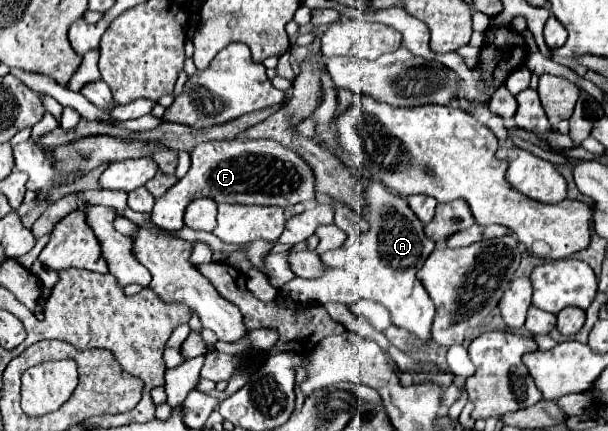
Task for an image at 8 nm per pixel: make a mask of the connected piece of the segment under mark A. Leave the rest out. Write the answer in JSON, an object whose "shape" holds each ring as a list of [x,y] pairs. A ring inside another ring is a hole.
{"shape":[[[367,181],[365,195],[369,201],[369,213],[365,221],[371,225],[371,229],[367,233],[361,233],[355,240],[346,238],[343,246],[348,258],[344,260],[344,265],[336,267],[341,269],[329,269],[317,279],[295,277],[287,285],[283,285],[275,301],[279,307],[293,307],[295,303],[325,305],[329,301],[355,303],[359,299],[371,299],[389,311],[391,323],[395,327],[403,327],[423,343],[429,343],[435,305],[417,279],[417,271],[431,255],[435,243],[425,237],[423,223],[409,209],[407,201],[391,195],[383,183]]]}

